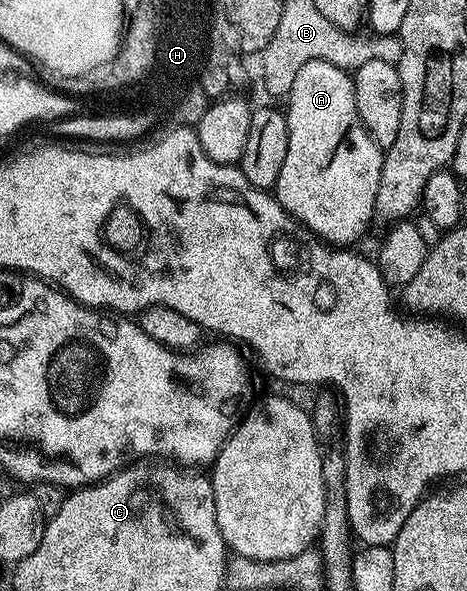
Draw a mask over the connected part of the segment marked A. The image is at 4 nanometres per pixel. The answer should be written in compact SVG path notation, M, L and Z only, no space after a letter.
M324 60L306 61L293 79L293 87L286 94L288 116L288 148L282 173L274 188L276 199L286 214L301 227L308 228L317 239L344 249L364 235L368 222L376 215L378 181L382 177L384 151L360 124L353 76Z

